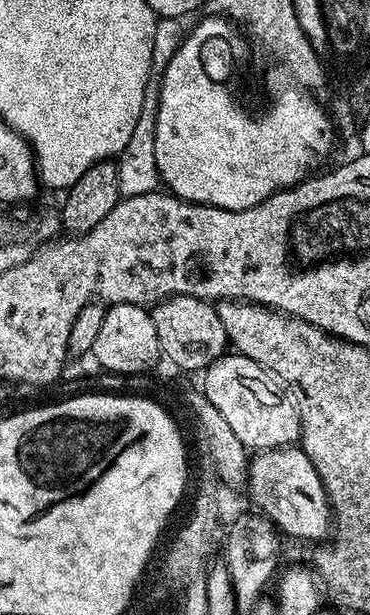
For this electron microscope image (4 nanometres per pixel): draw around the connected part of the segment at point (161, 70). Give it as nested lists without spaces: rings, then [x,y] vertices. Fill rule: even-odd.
[[[161,16],[155,25],[154,46],[151,53],[150,75],[147,78],[145,92],[143,94],[142,110],[138,122],[130,135],[130,140],[123,147],[116,159],[116,172],[118,173],[119,191],[123,198],[140,196],[142,193],[152,192],[159,188],[159,175],[157,173],[157,161],[154,156],[155,126],[157,124],[158,101],[161,100],[161,81],[165,75],[166,65],[171,57],[180,48],[186,34],[183,22],[176,18]]]

